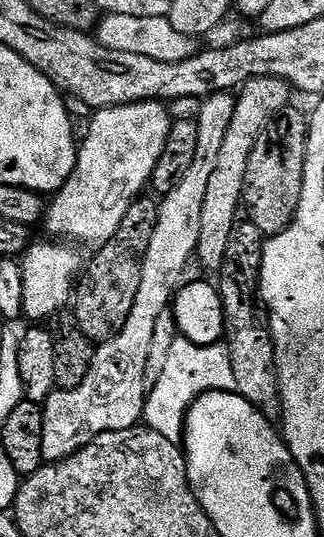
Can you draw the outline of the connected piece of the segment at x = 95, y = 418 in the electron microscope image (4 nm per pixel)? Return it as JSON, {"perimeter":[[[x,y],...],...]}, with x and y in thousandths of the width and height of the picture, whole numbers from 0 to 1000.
{"perimeter":[[[713,171],[642,179],[611,201],[614,216],[602,223],[608,289],[546,354],[488,374],[485,421],[435,469],[435,533],[410,561],[410,577],[398,577],[398,592],[386,592],[386,607],[373,607],[367,620],[336,637],[296,646],[287,682],[250,719],[210,730],[160,730],[133,754],[136,858],[207,857],[281,827],[287,816],[327,804],[398,801],[441,782],[441,754],[460,728],[448,711],[460,644],[472,644],[485,592],[497,592],[497,585],[509,585],[531,572],[540,547],[571,521],[565,505],[574,503],[577,490],[593,490],[608,466],[608,443],[620,443],[620,382],[633,376],[645,330],[657,326],[657,317],[670,317],[670,287],[694,264],[707,225],[719,220],[725,179]]]}

